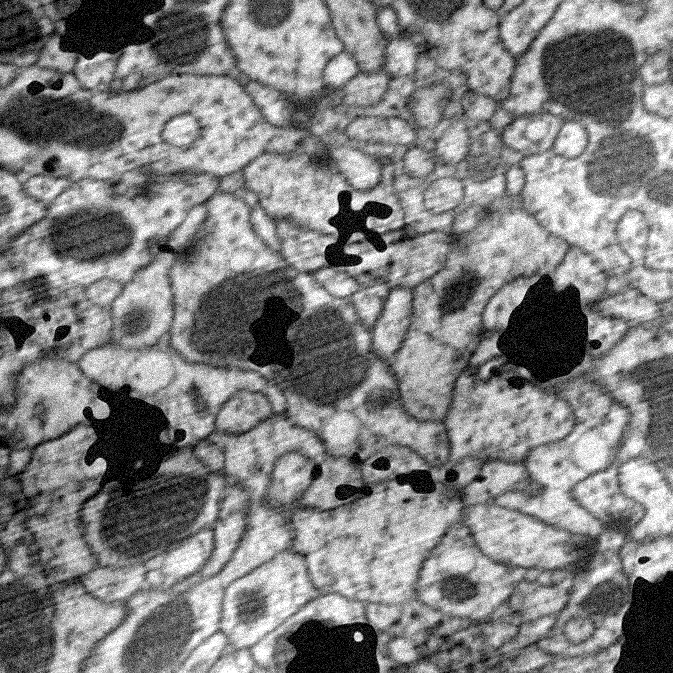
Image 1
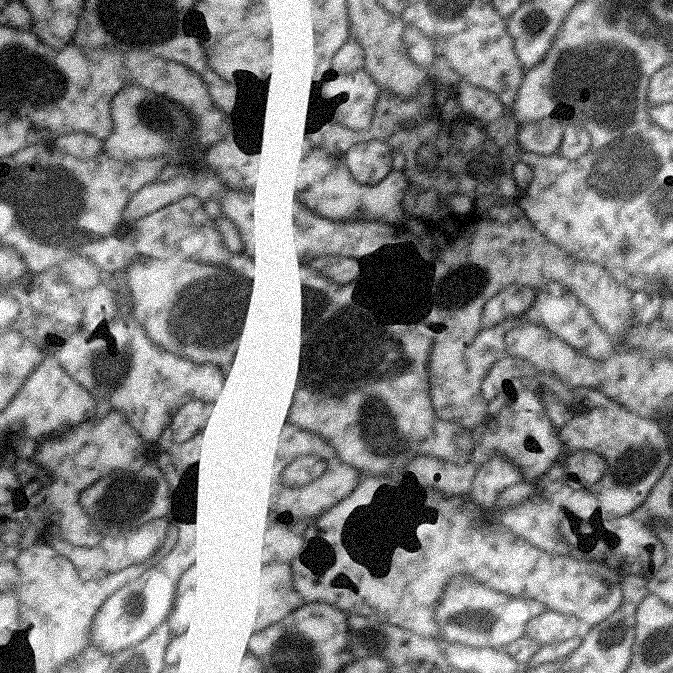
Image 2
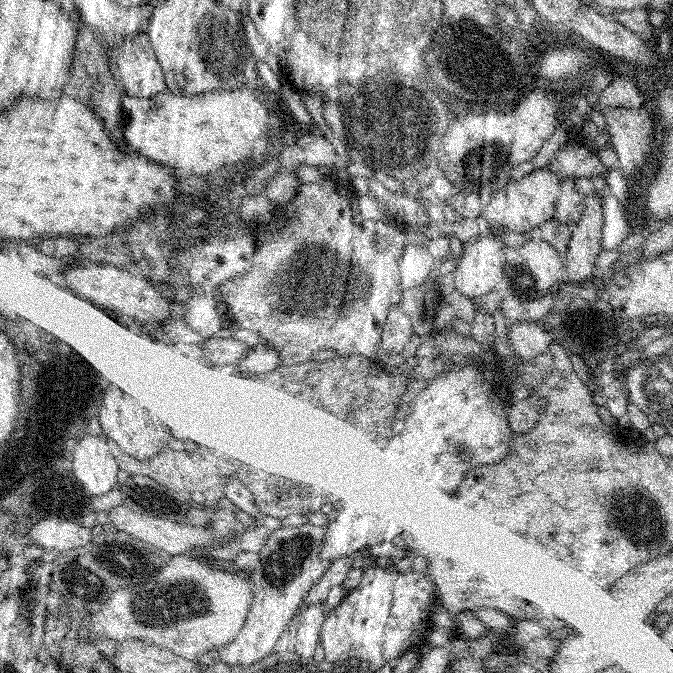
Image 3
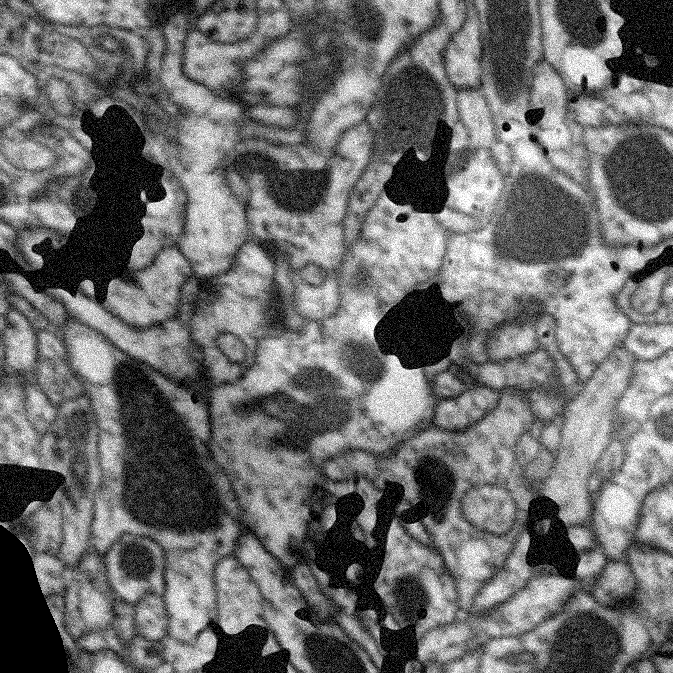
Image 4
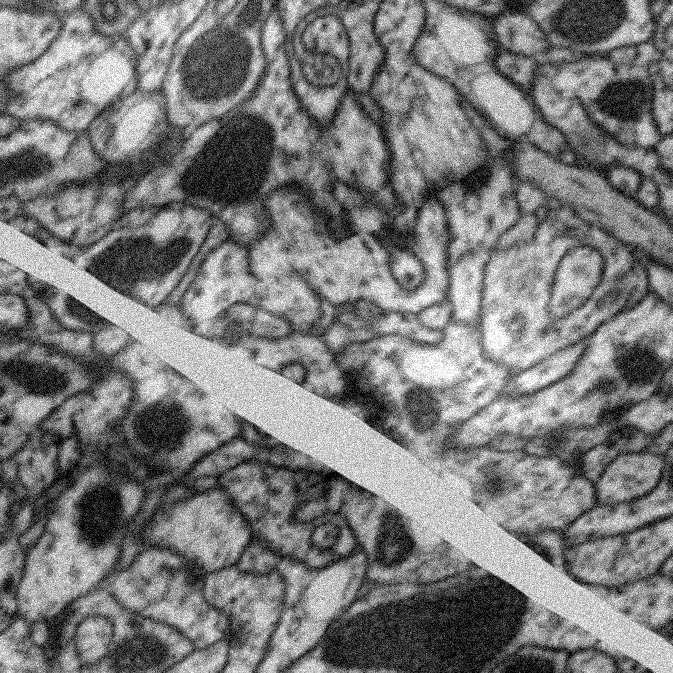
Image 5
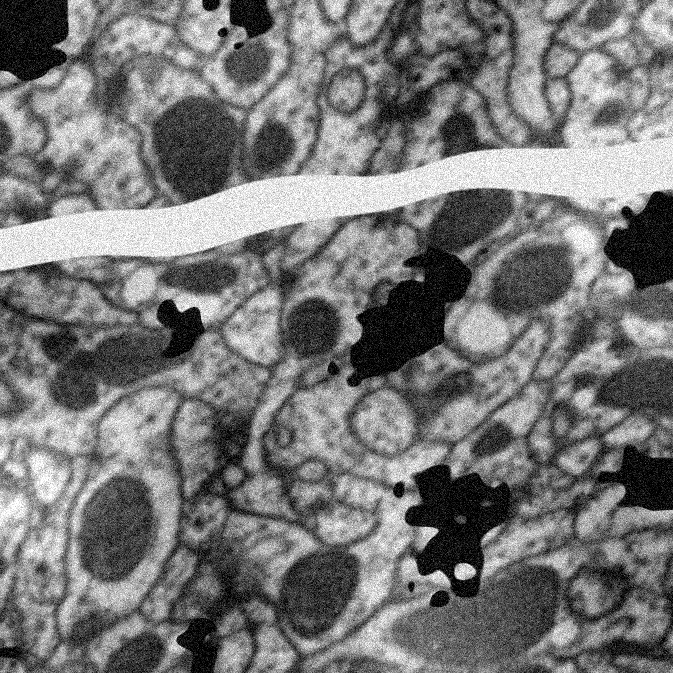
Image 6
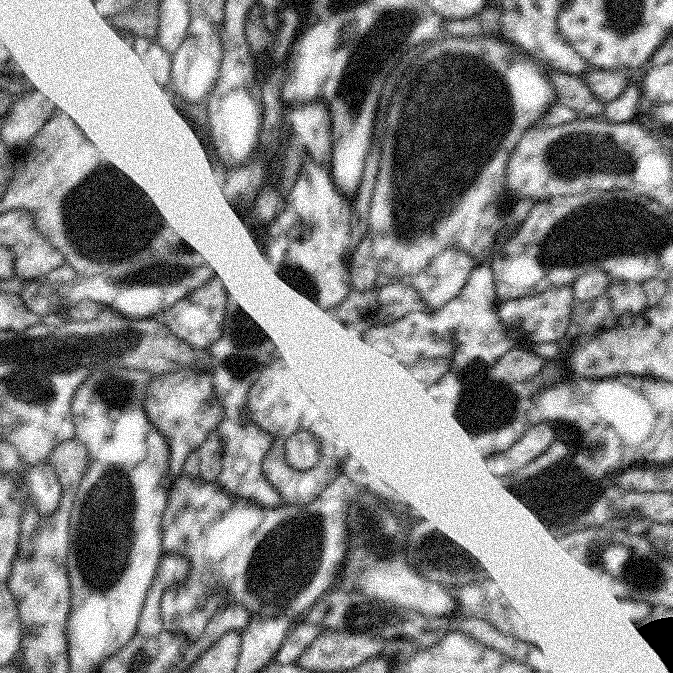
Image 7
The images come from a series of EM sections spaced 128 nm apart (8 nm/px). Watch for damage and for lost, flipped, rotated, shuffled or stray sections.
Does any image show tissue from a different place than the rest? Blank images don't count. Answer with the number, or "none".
3

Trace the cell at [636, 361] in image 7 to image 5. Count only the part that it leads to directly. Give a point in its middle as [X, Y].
[629, 477]

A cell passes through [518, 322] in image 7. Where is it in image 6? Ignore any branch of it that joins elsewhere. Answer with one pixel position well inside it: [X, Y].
[575, 459]

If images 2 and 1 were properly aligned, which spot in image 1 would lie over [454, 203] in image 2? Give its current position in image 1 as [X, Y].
[448, 206]

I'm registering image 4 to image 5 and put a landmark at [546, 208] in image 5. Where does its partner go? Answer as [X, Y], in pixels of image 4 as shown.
[547, 467]

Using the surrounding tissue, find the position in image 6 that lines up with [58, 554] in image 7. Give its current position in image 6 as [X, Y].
[59, 544]

